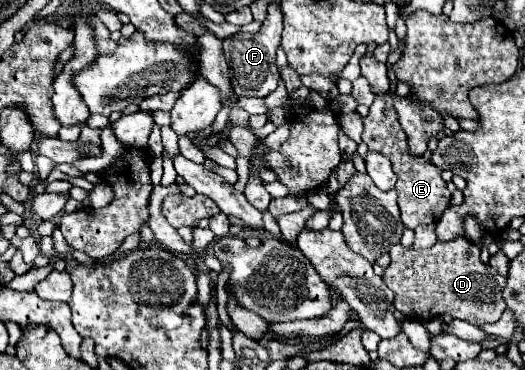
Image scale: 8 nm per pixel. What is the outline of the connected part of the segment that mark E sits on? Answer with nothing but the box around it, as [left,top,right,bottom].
[363,95,449,229]

